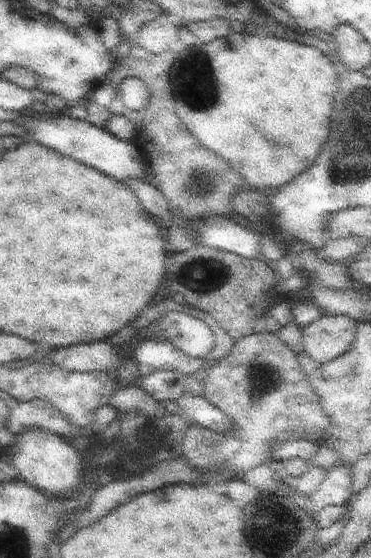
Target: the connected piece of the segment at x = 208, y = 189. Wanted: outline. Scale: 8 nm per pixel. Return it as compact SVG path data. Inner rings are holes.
M131 46L129 55L117 59L113 71L108 76L111 87L117 95L108 109L125 115L133 123L133 127L137 131L132 142L133 145L143 152L151 165L151 171L153 171L157 182L156 187L169 201L171 213L175 215L174 211L177 209L177 213L181 213L181 221L185 221L183 225L173 225L173 227L165 227L163 230L164 239L171 243L169 254L183 253L183 251L189 251L189 249L201 245L201 241L197 241L197 233L200 232L201 225L205 221L211 220L212 217L229 217L229 213L233 211L233 201L236 200L239 189L259 191L268 200L273 199L275 193L279 191L279 188L255 189L255 187L251 187L251 183L247 183L245 177L232 169L223 157L219 157L217 153L200 145L197 137L194 137L193 133L185 128L177 115L176 101L171 90L170 74L176 58L171 51L158 55L146 51L141 46ZM127 77L141 79L151 93L151 101L143 111L126 109L121 102L121 85Z

